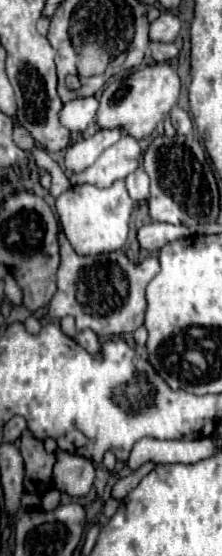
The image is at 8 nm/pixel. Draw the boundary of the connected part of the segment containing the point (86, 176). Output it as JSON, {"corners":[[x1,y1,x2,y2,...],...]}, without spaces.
{"corners":[[122,135,118,143,108,147,90,169,84,169,82,173,74,173,70,177,72,185,78,183,92,183,98,187,110,187,114,181,124,179,132,171,140,167,142,161,142,149,138,141,130,135]]}

